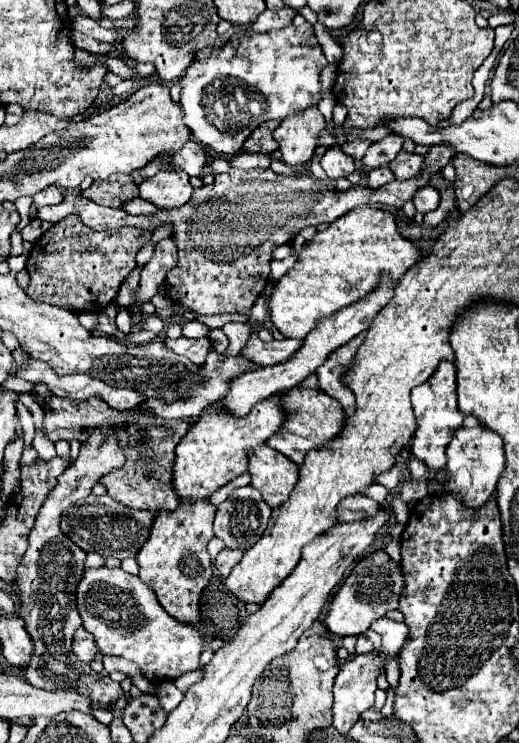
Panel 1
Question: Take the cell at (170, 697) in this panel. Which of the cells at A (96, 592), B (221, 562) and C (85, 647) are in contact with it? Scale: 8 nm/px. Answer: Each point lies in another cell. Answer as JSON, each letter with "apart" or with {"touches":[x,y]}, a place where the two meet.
{"A":{"touches":[165,679]},"B":"apart","C":"apart"}

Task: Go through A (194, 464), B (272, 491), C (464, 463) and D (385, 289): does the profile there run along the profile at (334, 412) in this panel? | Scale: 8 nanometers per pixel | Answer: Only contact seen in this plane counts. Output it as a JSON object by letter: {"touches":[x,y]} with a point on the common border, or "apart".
{"A":{"touches":[284,419]},"B":{"touches":[282,454]},"C":"apart","D":{"touches":[292,387]}}

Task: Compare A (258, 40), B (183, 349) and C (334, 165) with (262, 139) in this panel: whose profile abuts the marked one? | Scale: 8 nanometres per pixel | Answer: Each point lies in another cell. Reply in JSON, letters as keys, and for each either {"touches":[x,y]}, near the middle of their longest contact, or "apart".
{"A":{"touches":[255,129]},"B":"apart","C":"apart"}

